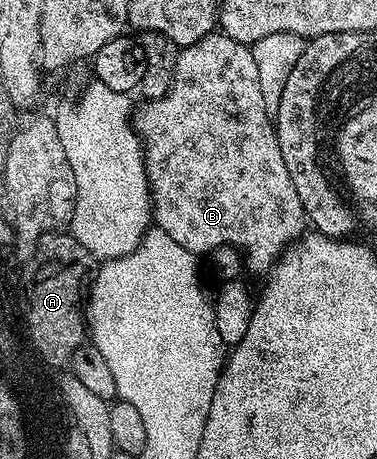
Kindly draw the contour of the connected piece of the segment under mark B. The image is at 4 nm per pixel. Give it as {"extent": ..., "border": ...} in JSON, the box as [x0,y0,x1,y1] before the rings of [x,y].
{"extent":[133,33,307,276],"border":[[[214,33],[195,41],[195,45],[180,48],[171,89],[163,97],[141,103],[133,112],[133,127],[145,149],[145,172],[149,182],[149,198],[153,201],[152,222],[160,227],[163,233],[167,233],[167,237],[171,237],[175,245],[183,245],[183,249],[194,253],[211,253],[217,247],[238,247],[245,256],[245,271],[254,271],[255,274],[264,276],[273,270],[273,266],[290,243],[301,238],[307,227],[306,213],[300,203],[299,194],[295,191],[295,185],[292,184],[291,173],[287,173],[274,120],[267,113],[267,105],[263,105],[263,92],[259,90],[259,65],[255,65],[253,52],[246,44],[223,33]]]}

